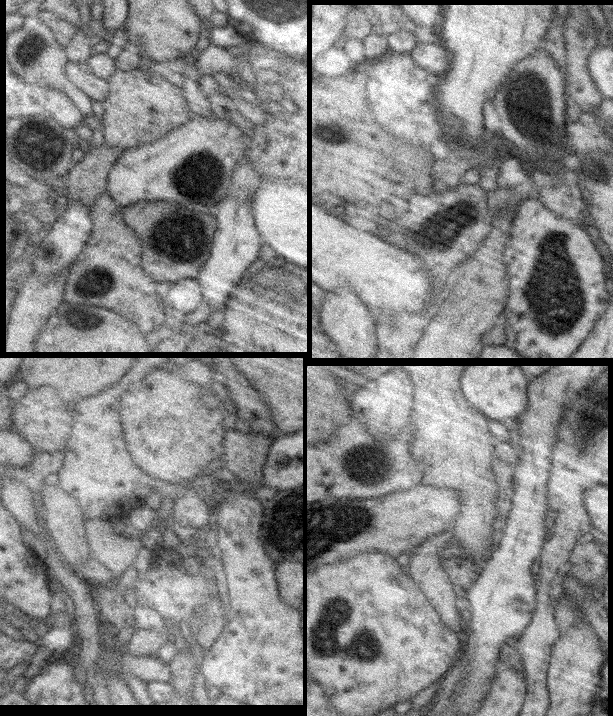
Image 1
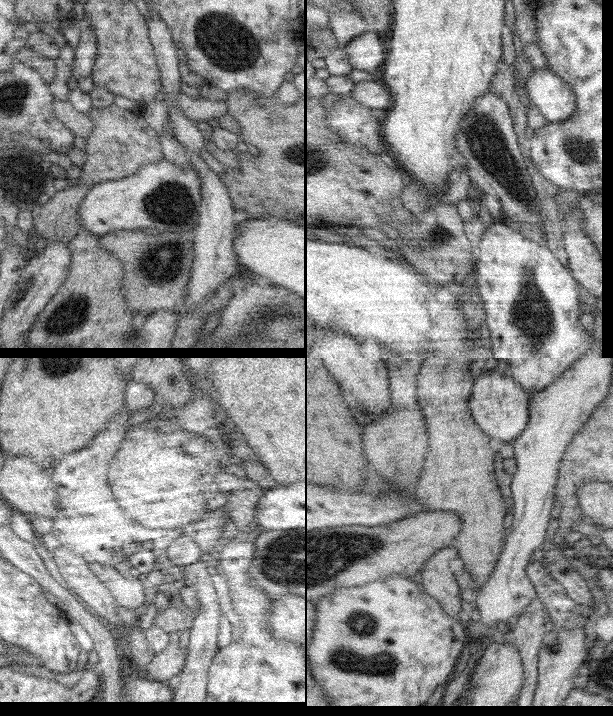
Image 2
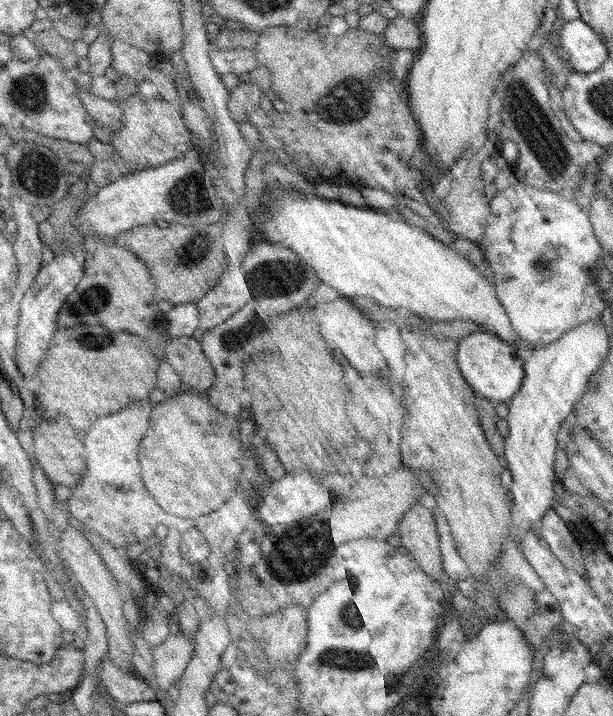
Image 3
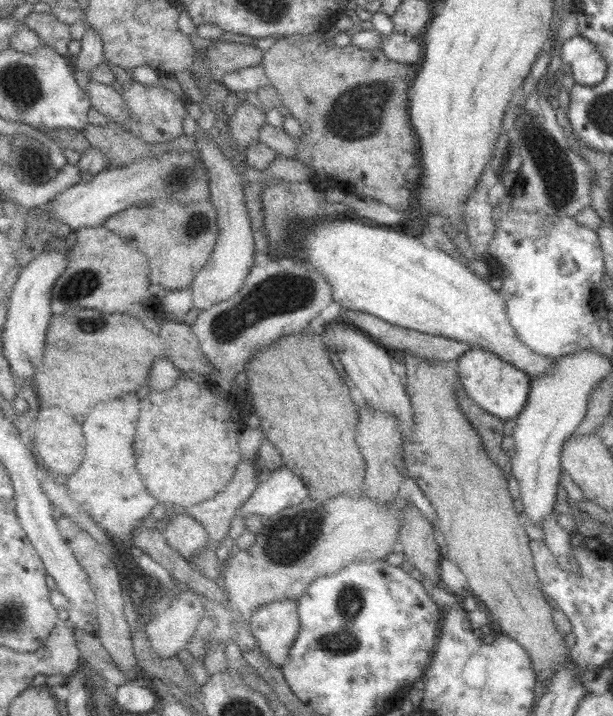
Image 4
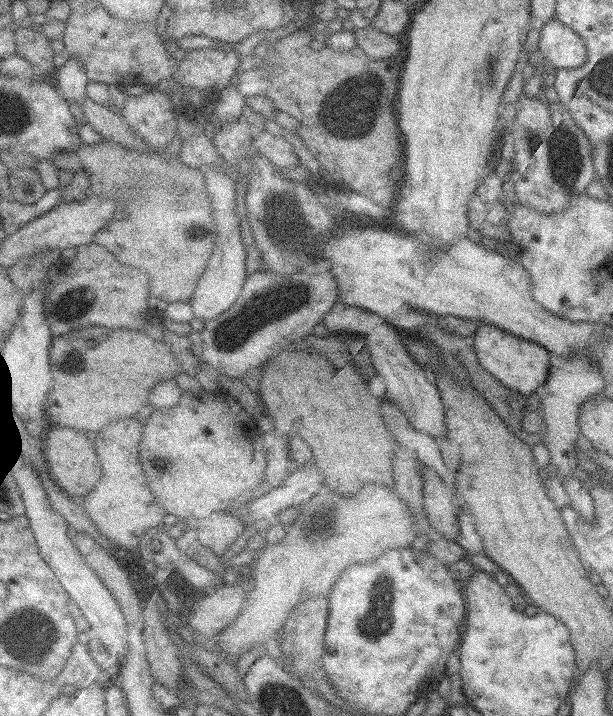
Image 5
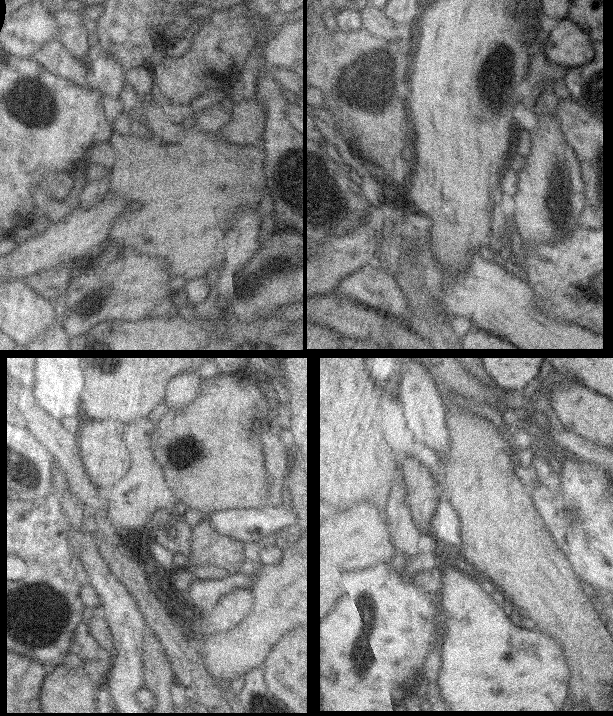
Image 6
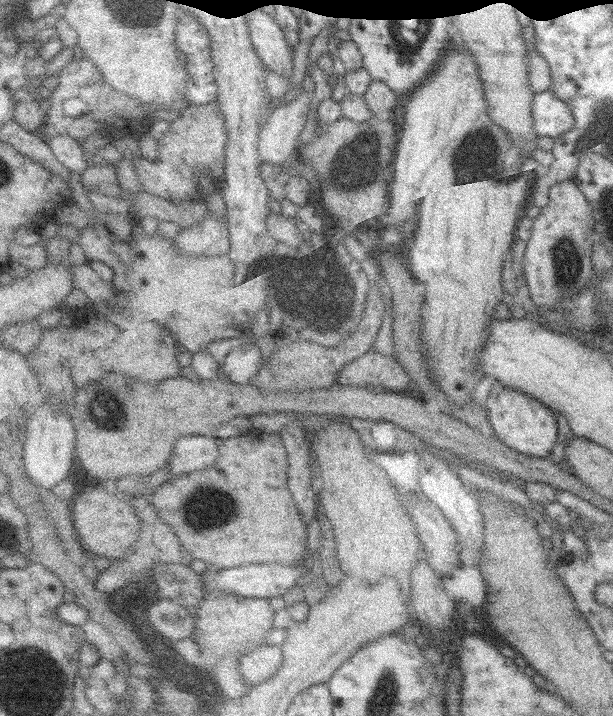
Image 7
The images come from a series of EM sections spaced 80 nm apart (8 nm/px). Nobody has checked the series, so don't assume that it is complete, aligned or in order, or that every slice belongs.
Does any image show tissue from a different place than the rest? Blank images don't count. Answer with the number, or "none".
none

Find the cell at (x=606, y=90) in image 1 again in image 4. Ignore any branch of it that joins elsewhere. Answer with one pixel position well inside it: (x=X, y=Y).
(x=588, y=67)

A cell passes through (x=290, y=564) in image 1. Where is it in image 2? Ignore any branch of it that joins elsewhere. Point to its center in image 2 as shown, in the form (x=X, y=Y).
(x=292, y=624)

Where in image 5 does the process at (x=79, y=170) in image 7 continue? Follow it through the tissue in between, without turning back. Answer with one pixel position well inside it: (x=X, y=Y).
(x=73, y=79)

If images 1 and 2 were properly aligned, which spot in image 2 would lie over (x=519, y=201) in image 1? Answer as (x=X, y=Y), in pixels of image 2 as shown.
(x=490, y=227)

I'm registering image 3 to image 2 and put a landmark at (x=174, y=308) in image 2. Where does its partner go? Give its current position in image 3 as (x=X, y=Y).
(x=199, y=300)

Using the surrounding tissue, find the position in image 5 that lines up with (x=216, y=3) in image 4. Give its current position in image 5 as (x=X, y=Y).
(x=199, y=12)

